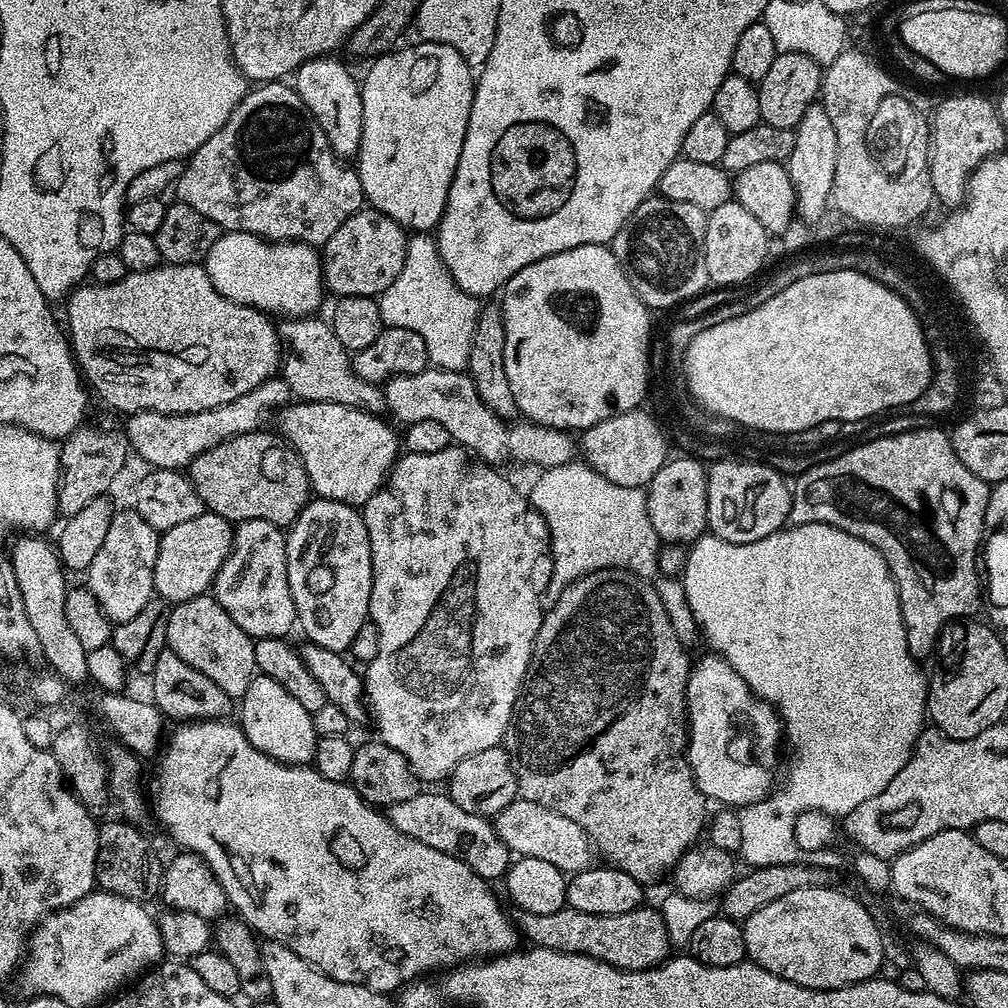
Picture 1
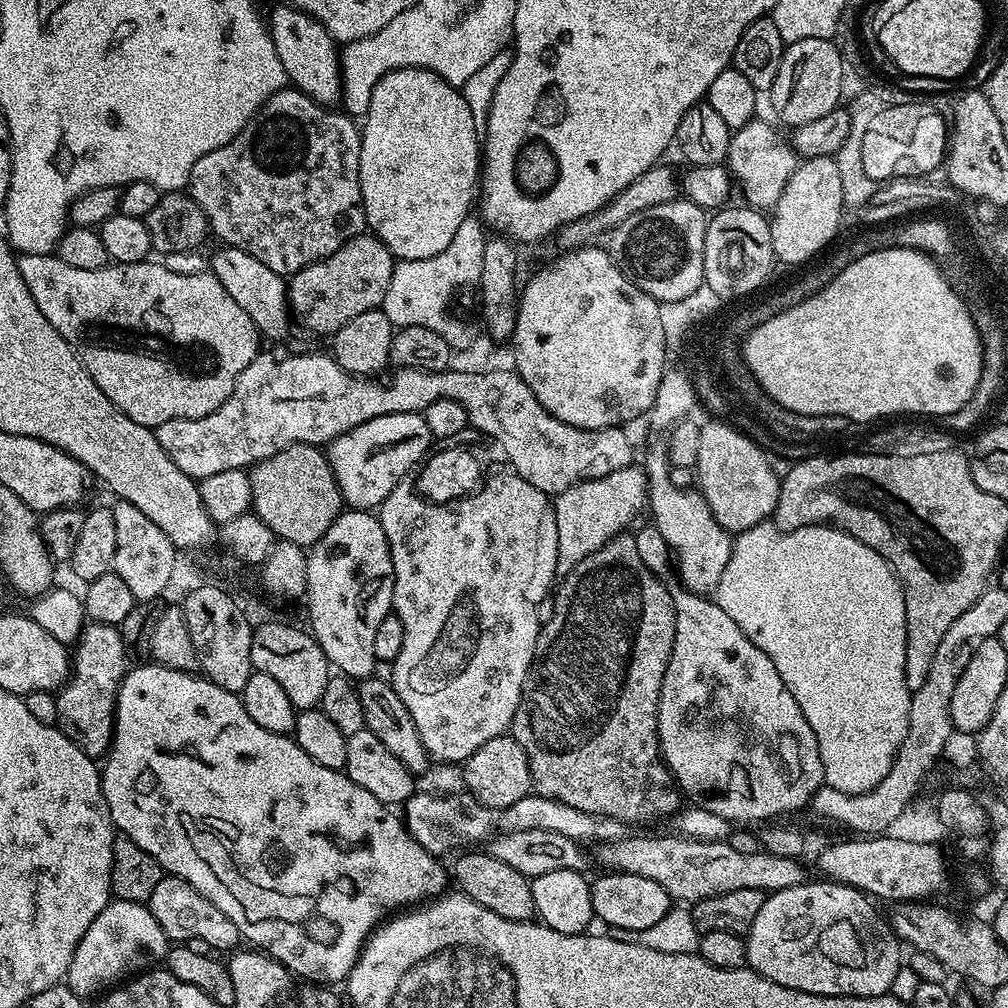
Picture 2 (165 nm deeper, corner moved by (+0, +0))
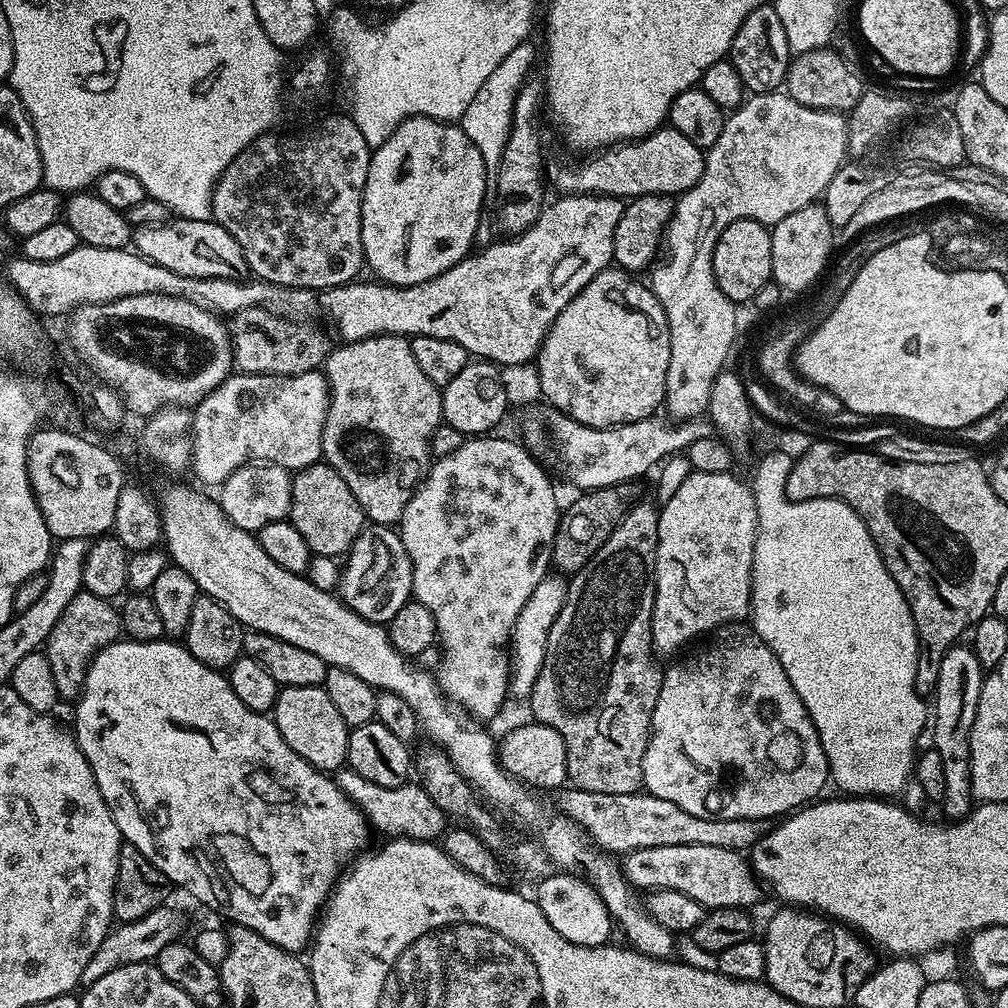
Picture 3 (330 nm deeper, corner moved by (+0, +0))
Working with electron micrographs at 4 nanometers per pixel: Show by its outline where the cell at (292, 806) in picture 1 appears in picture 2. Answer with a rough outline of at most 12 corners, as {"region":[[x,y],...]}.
{"region":[[155,662],[113,825],[316,986],[450,876],[389,805]]}

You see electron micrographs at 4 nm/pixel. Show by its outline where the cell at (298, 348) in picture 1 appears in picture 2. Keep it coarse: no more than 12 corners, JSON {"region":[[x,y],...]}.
{"region":[[246,250],[210,271],[265,341],[288,336],[288,286]]}

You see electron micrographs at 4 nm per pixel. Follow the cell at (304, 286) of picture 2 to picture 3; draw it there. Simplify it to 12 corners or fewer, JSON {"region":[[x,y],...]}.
{"region":[[270,308],[230,320],[241,373],[315,372],[333,341]]}

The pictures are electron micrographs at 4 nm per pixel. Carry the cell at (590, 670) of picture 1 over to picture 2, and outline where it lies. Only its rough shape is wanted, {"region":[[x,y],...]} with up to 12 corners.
{"region":[[621,534],[559,581],[510,735],[535,795],[675,817],[668,584]]}

